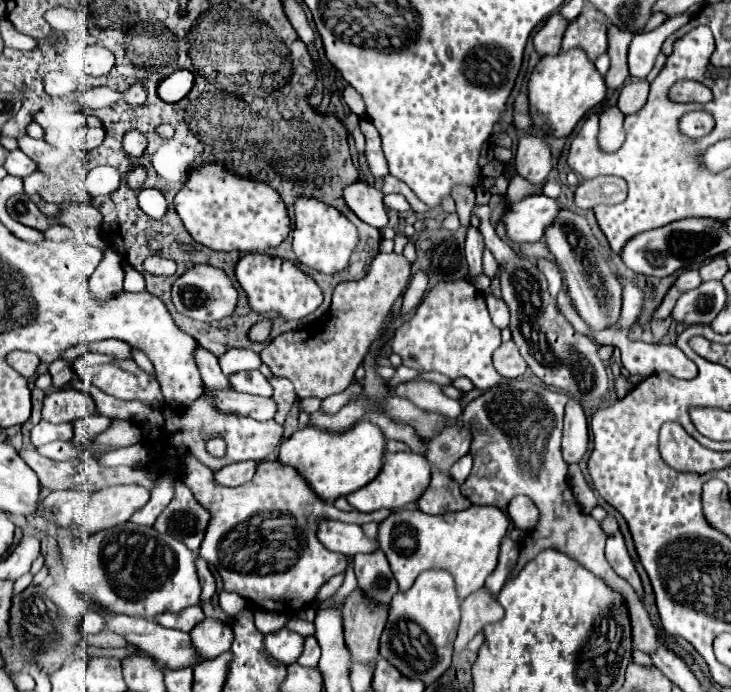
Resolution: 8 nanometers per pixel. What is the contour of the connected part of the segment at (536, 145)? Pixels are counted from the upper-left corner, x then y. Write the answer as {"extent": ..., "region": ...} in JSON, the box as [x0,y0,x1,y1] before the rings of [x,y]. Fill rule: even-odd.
{"extent":[514,135,552,183],"region":[[[524,135],[518,141],[514,165],[518,175],[532,183],[542,183],[552,171],[552,147],[542,135]]]}

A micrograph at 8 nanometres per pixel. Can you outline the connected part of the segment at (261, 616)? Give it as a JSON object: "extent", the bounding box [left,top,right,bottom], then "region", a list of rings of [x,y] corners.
{"extent":[254,611,288,633],"region":[[[254,611],[254,625],[260,629],[260,633],[270,633],[270,631],[276,631],[276,629],[282,629],[284,623],[288,621],[286,615],[280,615],[280,613],[266,613],[266,611]]]}

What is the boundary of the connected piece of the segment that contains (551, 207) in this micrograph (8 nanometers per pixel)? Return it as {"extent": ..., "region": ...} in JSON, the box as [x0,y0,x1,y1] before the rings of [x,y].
{"extent":[502,193,562,243],"region":[[[542,193],[510,205],[502,215],[508,227],[508,239],[514,243],[544,239],[544,229],[554,223],[558,211],[562,211],[558,201]]]}

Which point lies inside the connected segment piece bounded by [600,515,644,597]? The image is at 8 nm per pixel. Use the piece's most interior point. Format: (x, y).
(617, 555)

